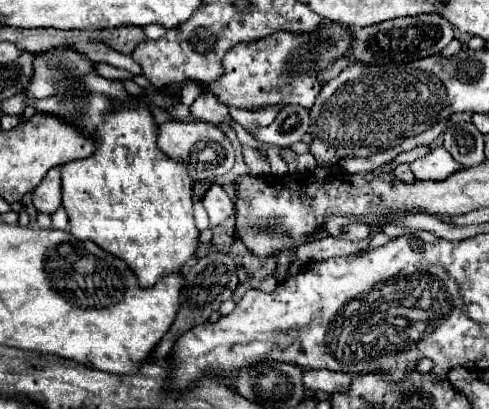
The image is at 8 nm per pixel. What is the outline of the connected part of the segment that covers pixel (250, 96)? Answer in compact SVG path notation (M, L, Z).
M329 21L311 35L279 31L259 43L235 45L225 55L225 75L213 85L199 85L221 103L241 109L259 109L279 101L283 105L297 103L301 107L313 107L321 85L311 83L311 75L319 75L327 65L343 57L343 51L347 51L347 27L341 23Z

